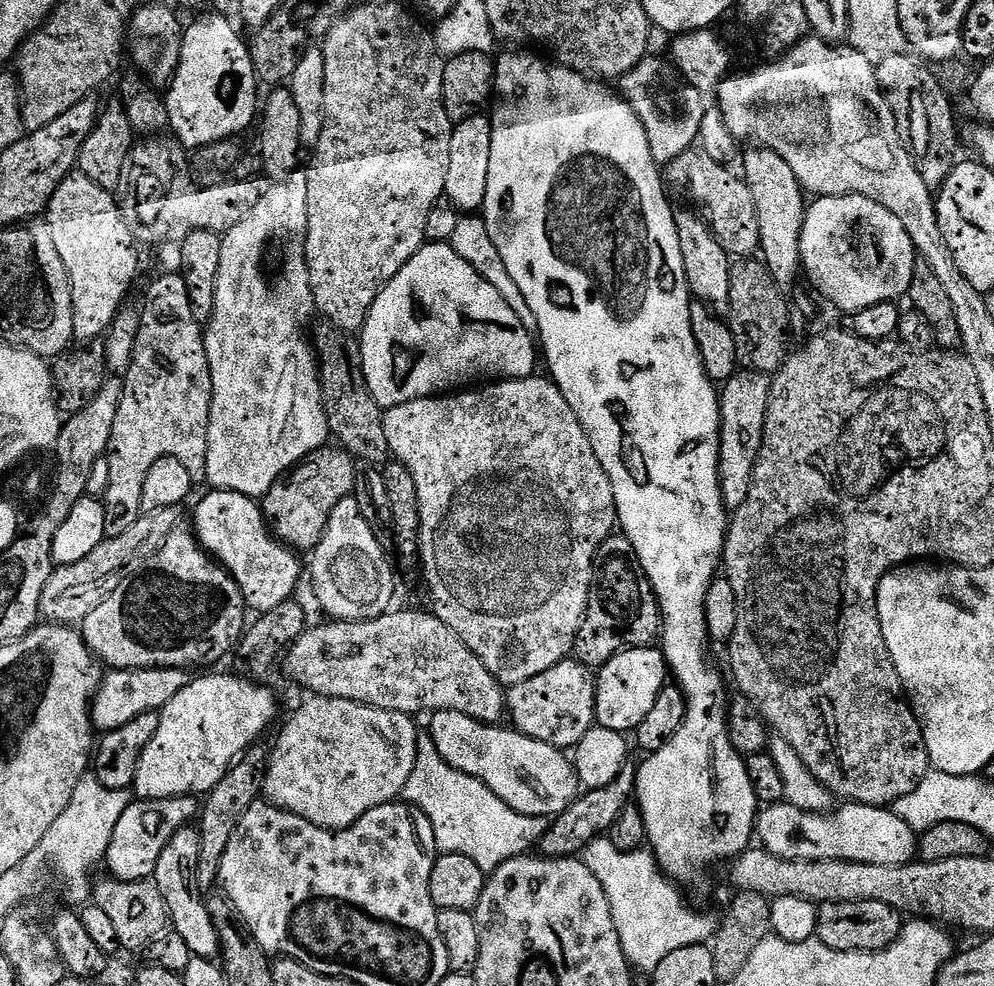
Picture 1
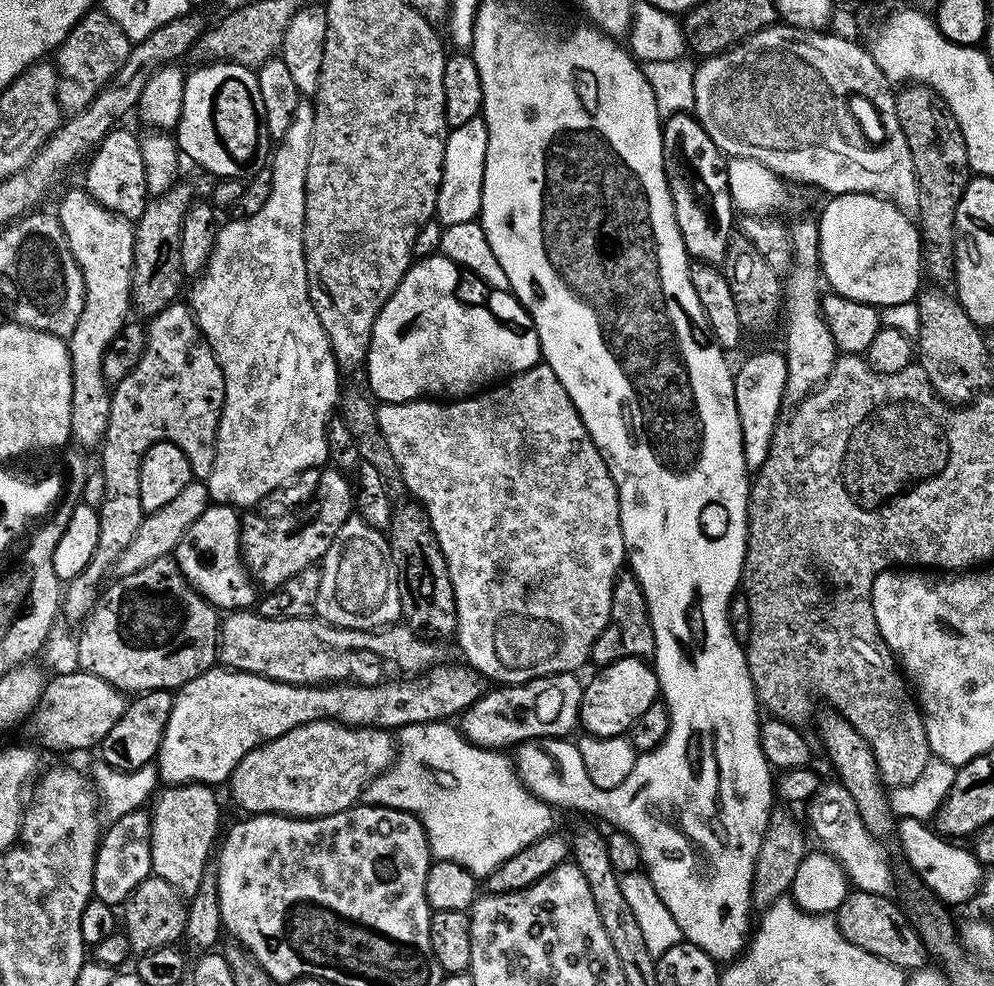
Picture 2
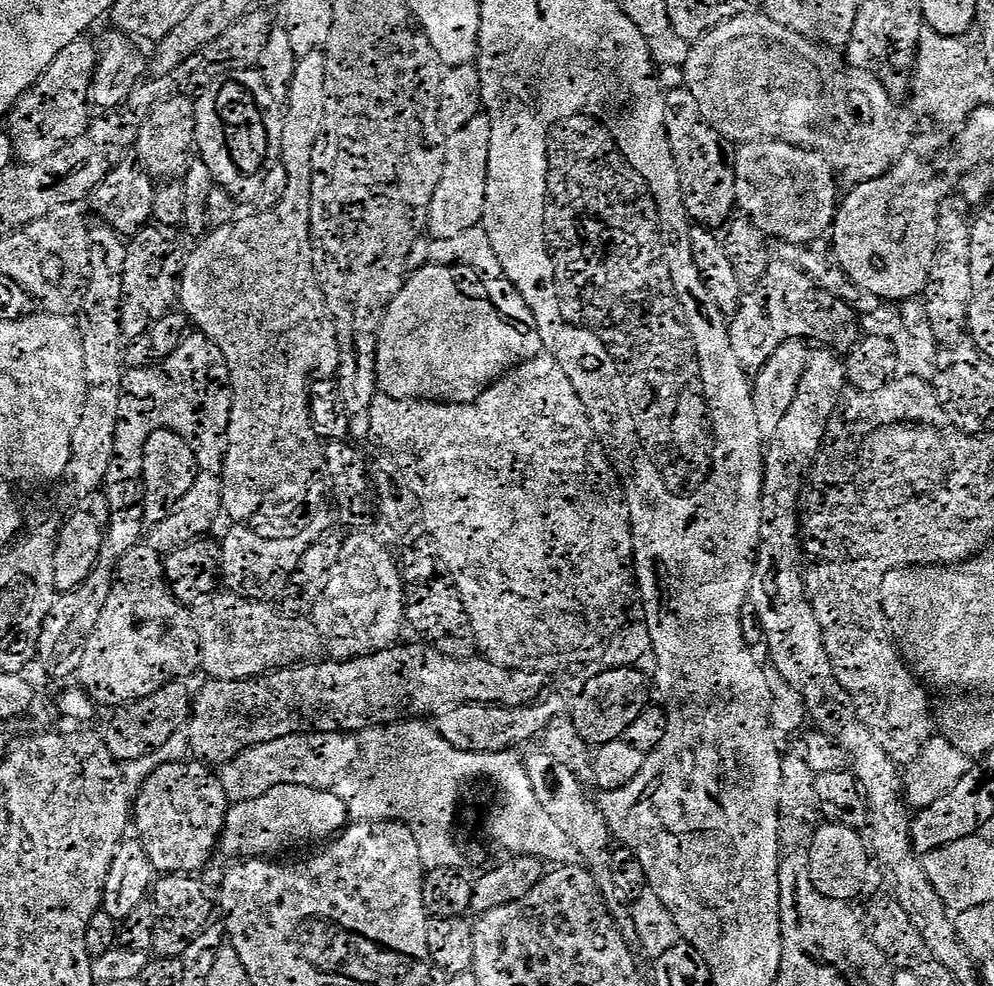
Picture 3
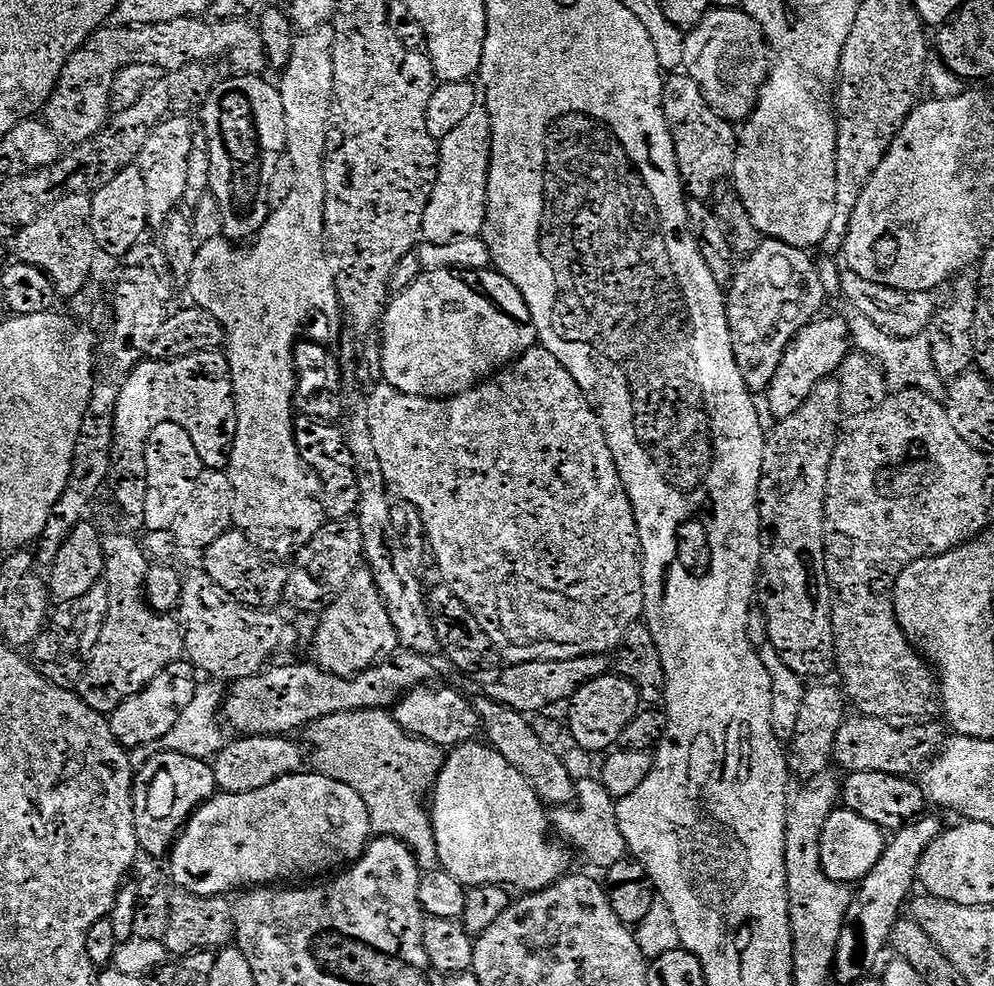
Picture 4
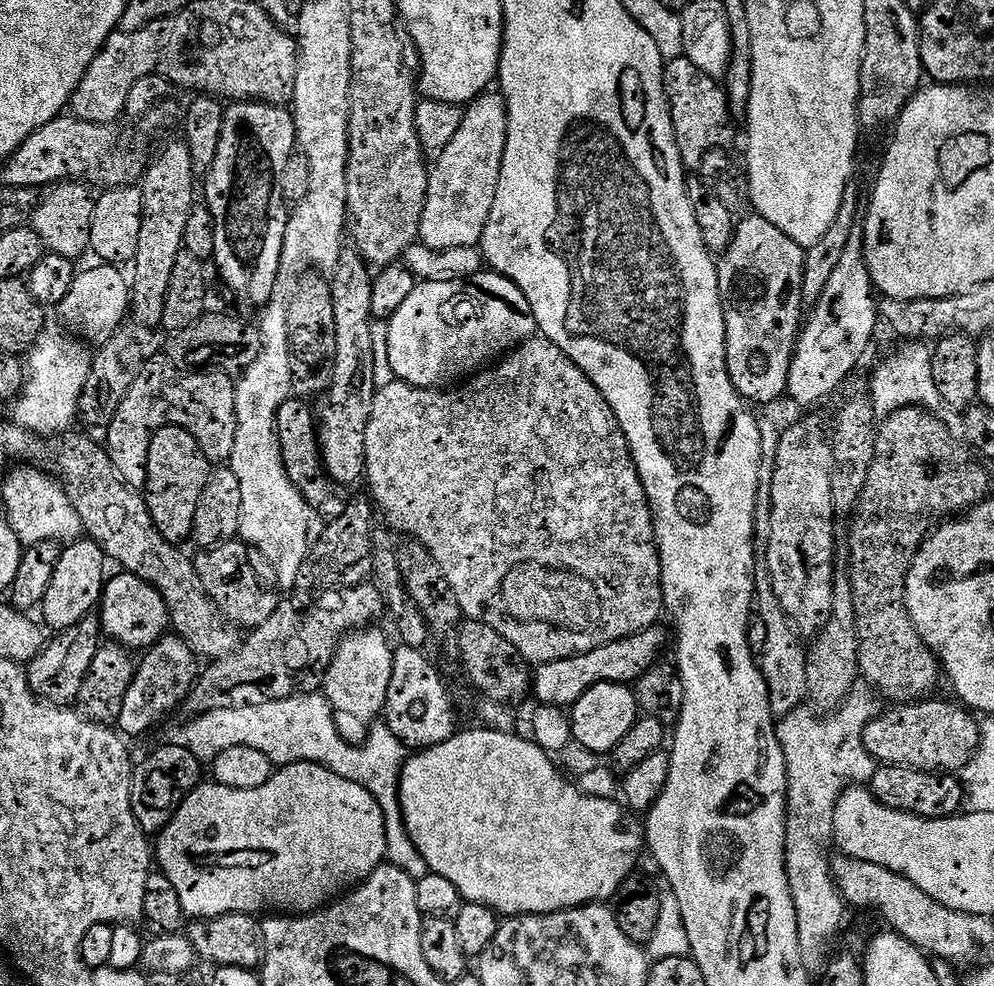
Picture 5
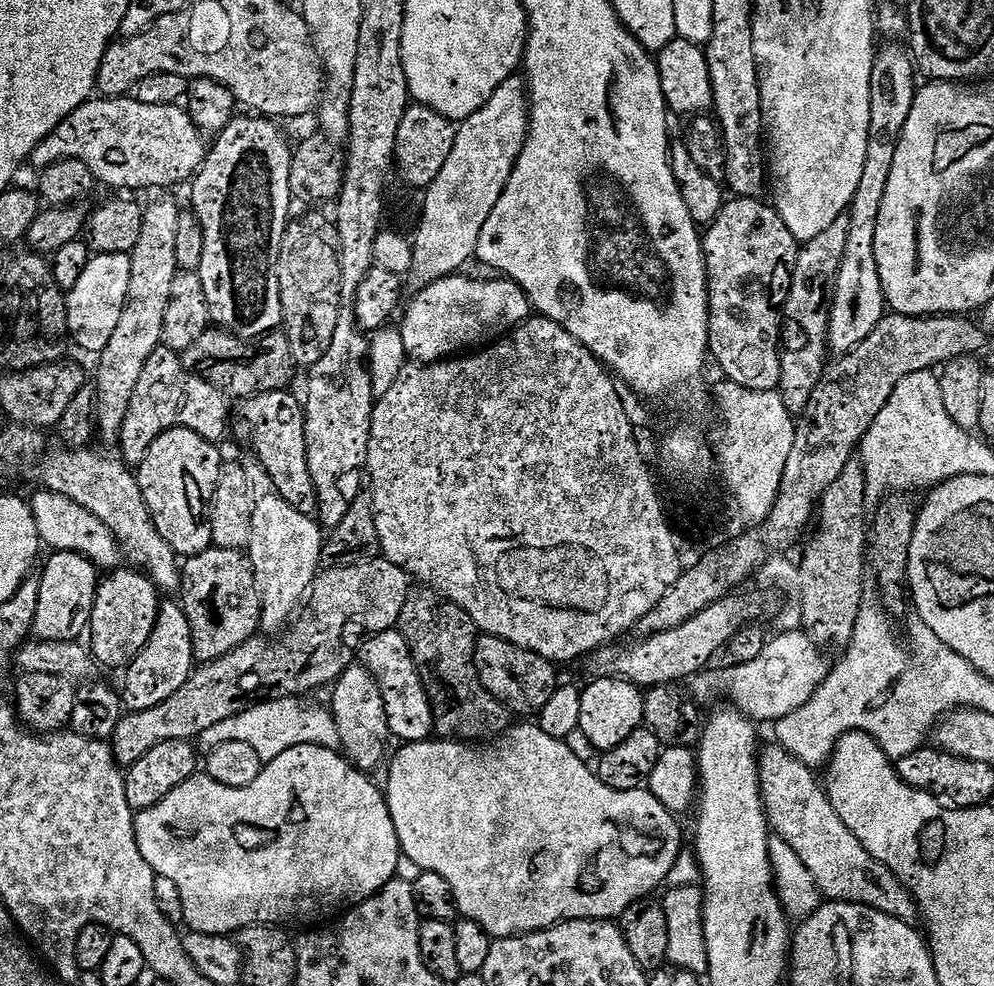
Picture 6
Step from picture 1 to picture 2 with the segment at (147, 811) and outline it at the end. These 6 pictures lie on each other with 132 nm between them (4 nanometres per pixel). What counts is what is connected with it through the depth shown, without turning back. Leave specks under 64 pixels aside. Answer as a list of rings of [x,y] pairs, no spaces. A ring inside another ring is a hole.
[[[141,810],[126,814],[111,825],[112,829],[103,833],[100,842],[100,853],[96,855],[94,870],[95,899],[113,906],[123,906],[153,875],[152,871],[152,817]]]

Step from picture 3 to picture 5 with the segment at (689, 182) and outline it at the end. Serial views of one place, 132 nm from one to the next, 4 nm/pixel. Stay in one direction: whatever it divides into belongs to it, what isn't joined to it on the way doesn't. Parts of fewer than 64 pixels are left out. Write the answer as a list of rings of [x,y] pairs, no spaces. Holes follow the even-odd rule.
[[[685,55],[664,65],[664,92],[672,112],[672,125],[685,169],[696,170],[703,165],[708,153],[724,150],[735,138],[734,117],[728,108],[728,94],[721,81],[694,66]]]

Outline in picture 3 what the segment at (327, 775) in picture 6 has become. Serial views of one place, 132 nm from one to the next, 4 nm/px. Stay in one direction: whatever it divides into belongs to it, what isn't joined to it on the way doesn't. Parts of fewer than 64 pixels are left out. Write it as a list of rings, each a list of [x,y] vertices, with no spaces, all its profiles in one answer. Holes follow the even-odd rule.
[[[274,786],[266,794],[250,798],[250,802],[229,807],[219,847],[236,856],[232,858],[272,858],[283,848],[331,841],[344,831],[349,820],[346,806],[335,791],[310,786]]]

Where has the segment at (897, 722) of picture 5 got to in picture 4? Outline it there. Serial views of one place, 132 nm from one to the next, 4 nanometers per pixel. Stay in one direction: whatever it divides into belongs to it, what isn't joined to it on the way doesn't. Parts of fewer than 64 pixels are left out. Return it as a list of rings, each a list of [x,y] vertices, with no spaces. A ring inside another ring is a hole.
[[[849,715],[834,739],[832,759],[835,767],[844,768],[845,773],[877,772],[915,777],[946,743],[946,728],[943,723],[924,723],[928,722],[908,722],[897,726],[873,716]]]

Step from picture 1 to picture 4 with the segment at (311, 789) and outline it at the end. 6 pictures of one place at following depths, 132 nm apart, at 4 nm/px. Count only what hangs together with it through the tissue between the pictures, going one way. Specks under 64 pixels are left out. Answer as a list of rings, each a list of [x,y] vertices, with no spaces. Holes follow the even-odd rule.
[[[245,736],[232,738],[211,761],[216,786],[220,792],[230,794],[250,794],[254,790],[262,790],[283,776],[293,776],[306,764],[306,752],[294,741],[284,736]]]

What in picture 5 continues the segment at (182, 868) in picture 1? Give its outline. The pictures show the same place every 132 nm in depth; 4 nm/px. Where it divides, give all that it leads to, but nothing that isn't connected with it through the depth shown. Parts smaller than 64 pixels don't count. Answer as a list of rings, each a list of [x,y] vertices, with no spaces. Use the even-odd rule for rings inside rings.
[[[167,742],[157,752],[152,752],[144,761],[135,765],[132,774],[132,810],[134,818],[140,823],[141,830],[147,834],[163,833],[180,799],[187,797],[201,783],[202,763],[190,750]]]

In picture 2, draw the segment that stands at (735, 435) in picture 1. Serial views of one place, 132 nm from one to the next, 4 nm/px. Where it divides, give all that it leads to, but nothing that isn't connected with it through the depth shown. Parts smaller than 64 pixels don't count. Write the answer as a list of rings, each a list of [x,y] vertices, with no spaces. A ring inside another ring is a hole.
[[[783,351],[760,352],[752,356],[741,368],[735,369],[736,401],[742,418],[744,453],[749,469],[759,470],[772,449],[776,427],[780,425],[784,404],[786,405],[786,386],[788,385],[788,358]]]

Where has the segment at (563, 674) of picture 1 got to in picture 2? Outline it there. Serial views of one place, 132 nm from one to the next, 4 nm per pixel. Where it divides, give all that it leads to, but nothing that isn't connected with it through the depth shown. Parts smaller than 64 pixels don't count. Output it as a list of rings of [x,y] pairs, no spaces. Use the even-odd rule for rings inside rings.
[[[576,674],[547,676],[523,686],[500,686],[463,713],[462,735],[478,748],[512,750],[529,740],[568,738],[580,724],[585,685]]]

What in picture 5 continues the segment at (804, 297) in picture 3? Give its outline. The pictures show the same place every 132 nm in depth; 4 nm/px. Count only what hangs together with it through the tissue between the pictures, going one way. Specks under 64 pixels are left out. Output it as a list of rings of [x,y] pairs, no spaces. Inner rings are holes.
[[[748,214],[741,220],[744,221],[735,225],[732,241],[716,265],[720,301],[726,318],[726,362],[730,378],[745,401],[753,405],[772,404],[788,391],[788,375],[797,341],[794,332],[792,336],[792,319],[796,316],[796,299],[804,280],[806,252],[798,242],[782,234],[778,226],[766,222],[766,218]]]

